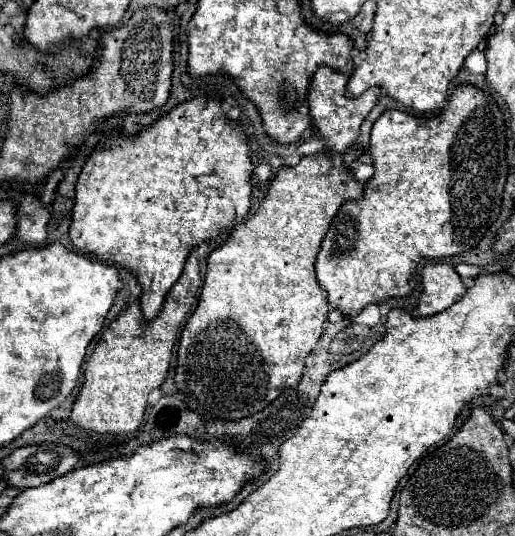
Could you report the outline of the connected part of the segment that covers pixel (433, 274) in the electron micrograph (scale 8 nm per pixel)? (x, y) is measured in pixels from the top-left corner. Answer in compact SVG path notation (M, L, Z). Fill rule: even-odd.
M427 263L421 269L423 293L419 297L419 313L435 315L439 309L447 309L451 303L465 295L465 285L453 265L449 263Z

